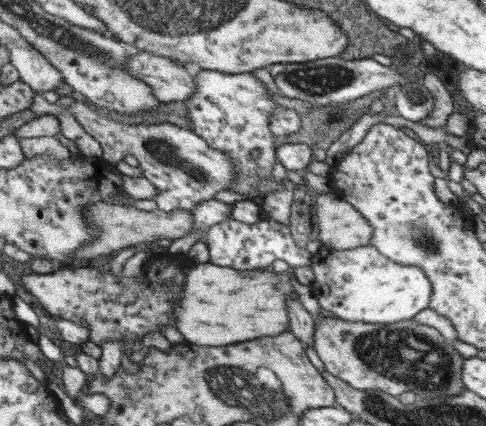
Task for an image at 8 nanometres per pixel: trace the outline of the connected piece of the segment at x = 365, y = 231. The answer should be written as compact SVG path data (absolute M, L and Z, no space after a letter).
M317 193L314 212L322 245L348 250L370 244L372 227L344 199L332 193Z

